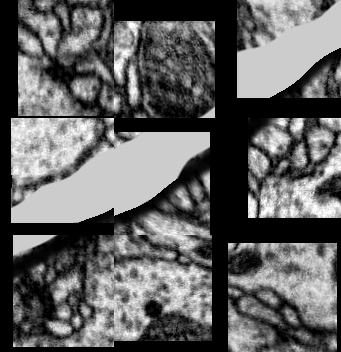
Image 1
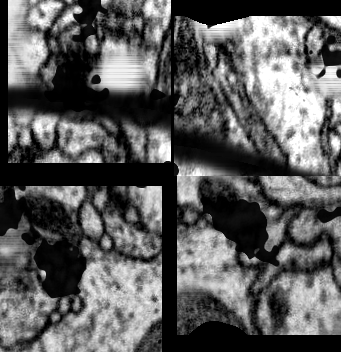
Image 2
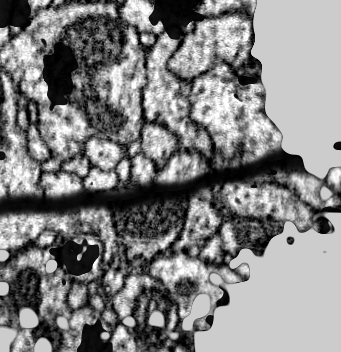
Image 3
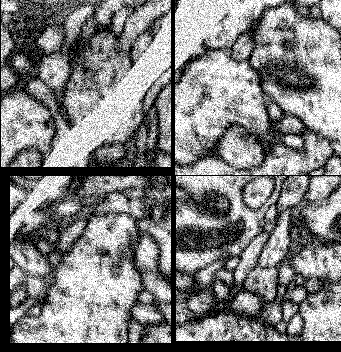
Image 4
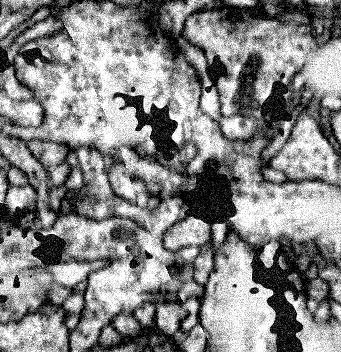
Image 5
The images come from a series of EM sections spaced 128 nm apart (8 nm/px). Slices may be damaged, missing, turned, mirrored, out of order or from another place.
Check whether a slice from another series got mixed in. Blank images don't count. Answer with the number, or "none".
3

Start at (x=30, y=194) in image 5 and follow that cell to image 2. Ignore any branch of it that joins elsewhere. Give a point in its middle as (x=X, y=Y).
(x=73, y=138)

